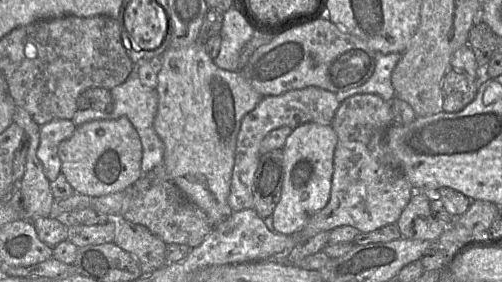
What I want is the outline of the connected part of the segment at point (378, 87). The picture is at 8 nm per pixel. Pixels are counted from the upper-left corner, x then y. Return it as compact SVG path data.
M377 53L375 70L369 80L359 87L335 93L337 100L341 103L357 94L374 94L390 102L397 97L391 82L391 75L401 56L400 53Z

